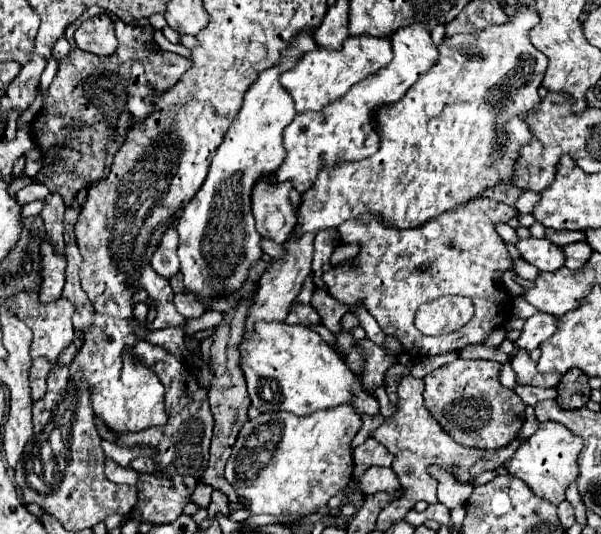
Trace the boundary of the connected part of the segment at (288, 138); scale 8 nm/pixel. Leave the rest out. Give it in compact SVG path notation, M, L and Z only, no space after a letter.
M402 27L392 35L392 51L394 59L364 79L362 83L354 85L338 103L330 103L326 111L318 113L302 113L296 115L294 121L284 129L284 147L286 159L276 173L278 181L292 181L294 189L304 193L318 177L322 167L336 167L338 163L346 161L360 161L374 151L378 151L380 135L376 131L374 113L386 103L400 101L406 91L436 63L438 51L430 39L430 33L424 27Z

